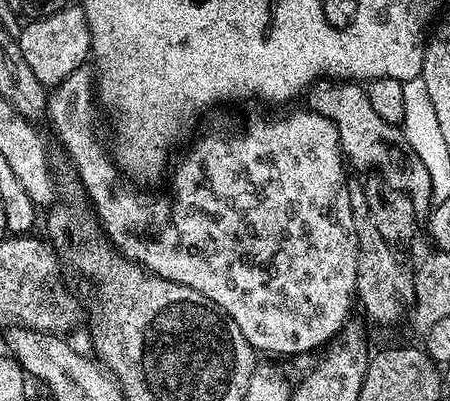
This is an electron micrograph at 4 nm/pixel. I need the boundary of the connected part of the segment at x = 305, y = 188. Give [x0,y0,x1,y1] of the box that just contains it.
[46,66,358,355]

